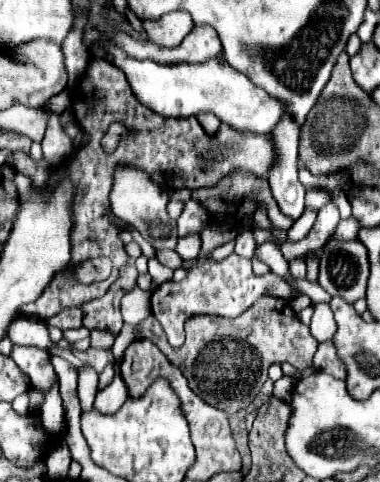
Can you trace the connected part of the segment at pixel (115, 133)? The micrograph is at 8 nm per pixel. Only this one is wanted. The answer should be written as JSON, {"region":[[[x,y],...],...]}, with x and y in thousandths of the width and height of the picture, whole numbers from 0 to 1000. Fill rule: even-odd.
{"region":[[[300,255],[268,288],[268,303],[274,311],[282,317],[295,317],[300,309],[311,305],[311,297],[321,293],[321,280],[326,280],[326,259]]]}

